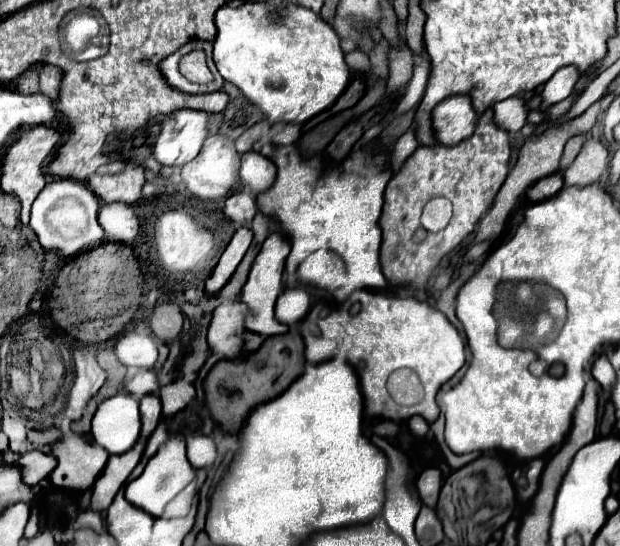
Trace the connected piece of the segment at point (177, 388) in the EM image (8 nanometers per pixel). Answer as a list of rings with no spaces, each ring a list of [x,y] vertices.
[[[193,378],[181,380],[177,384],[171,382],[171,384],[163,386],[159,390],[159,398],[161,398],[161,404],[163,404],[163,418],[171,420],[177,412],[181,412],[195,398]]]

